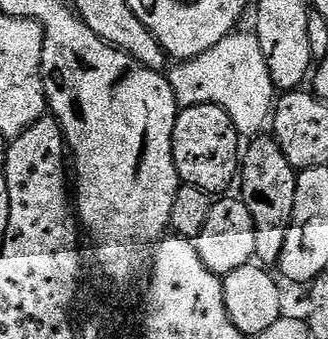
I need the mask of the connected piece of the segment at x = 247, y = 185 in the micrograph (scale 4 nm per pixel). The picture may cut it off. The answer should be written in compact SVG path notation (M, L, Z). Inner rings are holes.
M258 136L253 139L249 144L251 144L250 147L245 147L244 153L241 155L240 158L240 186L242 182L242 191L240 191L240 197L245 204L245 206L248 208L248 212L252 212L252 224L256 224L256 252L254 253L255 259L261 265L267 267L267 268L274 268L277 267L278 261L280 260L280 252L284 252L284 242L285 237L288 236L288 228L292 224L292 207L296 204L296 180L298 179L298 171L294 169L294 166L292 164L288 164L288 156L284 156L284 152L280 148L280 144L277 142L275 138L272 136Z

